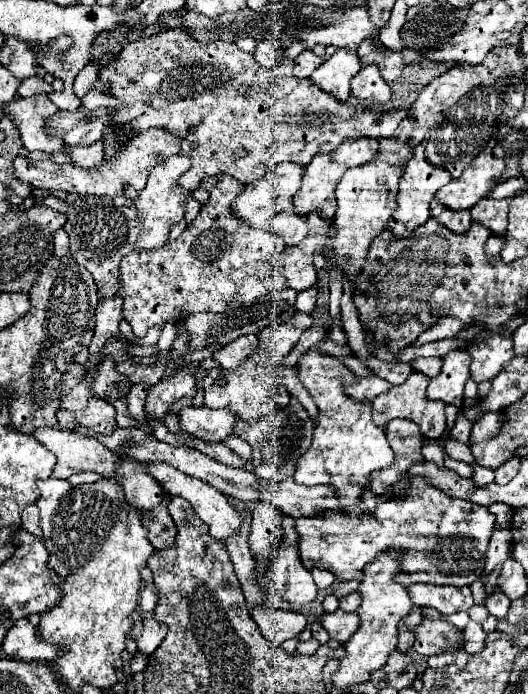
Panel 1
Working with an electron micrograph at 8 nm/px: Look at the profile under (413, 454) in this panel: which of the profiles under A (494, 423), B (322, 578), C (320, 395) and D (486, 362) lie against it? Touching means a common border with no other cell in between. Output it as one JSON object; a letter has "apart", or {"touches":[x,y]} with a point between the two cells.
{"A":"apart","B":"apart","C":{"touches":[389,446]},"D":"apart"}

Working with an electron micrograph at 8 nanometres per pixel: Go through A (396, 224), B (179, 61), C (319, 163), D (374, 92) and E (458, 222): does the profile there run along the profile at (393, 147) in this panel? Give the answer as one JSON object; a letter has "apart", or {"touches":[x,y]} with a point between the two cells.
{"A":{"touches":[409,156]},"B":{"touches":[393,131]},"C":{"touches":[378,148]},"D":"apart","E":"apart"}

